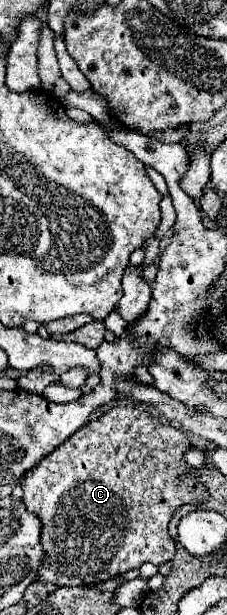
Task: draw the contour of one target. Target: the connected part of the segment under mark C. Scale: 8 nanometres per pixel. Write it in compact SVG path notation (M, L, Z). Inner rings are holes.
M114 407L106 413L102 413L100 417L92 419L90 423L86 423L82 429L78 429L66 443L62 443L60 447L56 447L56 451L52 451L50 455L42 457L40 463L36 467L32 467L30 471L26 471L24 475L24 481L22 481L22 487L24 487L24 503L26 503L26 509L36 513L42 521L42 547L44 547L44 563L38 571L38 579L44 581L46 585L56 585L56 587L74 587L74 585L94 585L94 583L100 583L100 581L108 581L120 573L126 573L130 569L138 569L142 563L146 561L152 561L154 565L162 565L166 561L170 561L174 557L174 541L168 533L168 521L172 517L172 513L180 507L180 505L202 505L206 499L208 499L208 489L198 481L198 473L196 469L190 469L188 463L184 461L184 455L188 449L192 449L194 445L190 443L190 437L174 427L172 423L168 421L162 421L160 417L154 417L150 415L148 411L140 409L140 407ZM184 475L190 475L192 477L192 487L182 487L180 485L180 479Z

